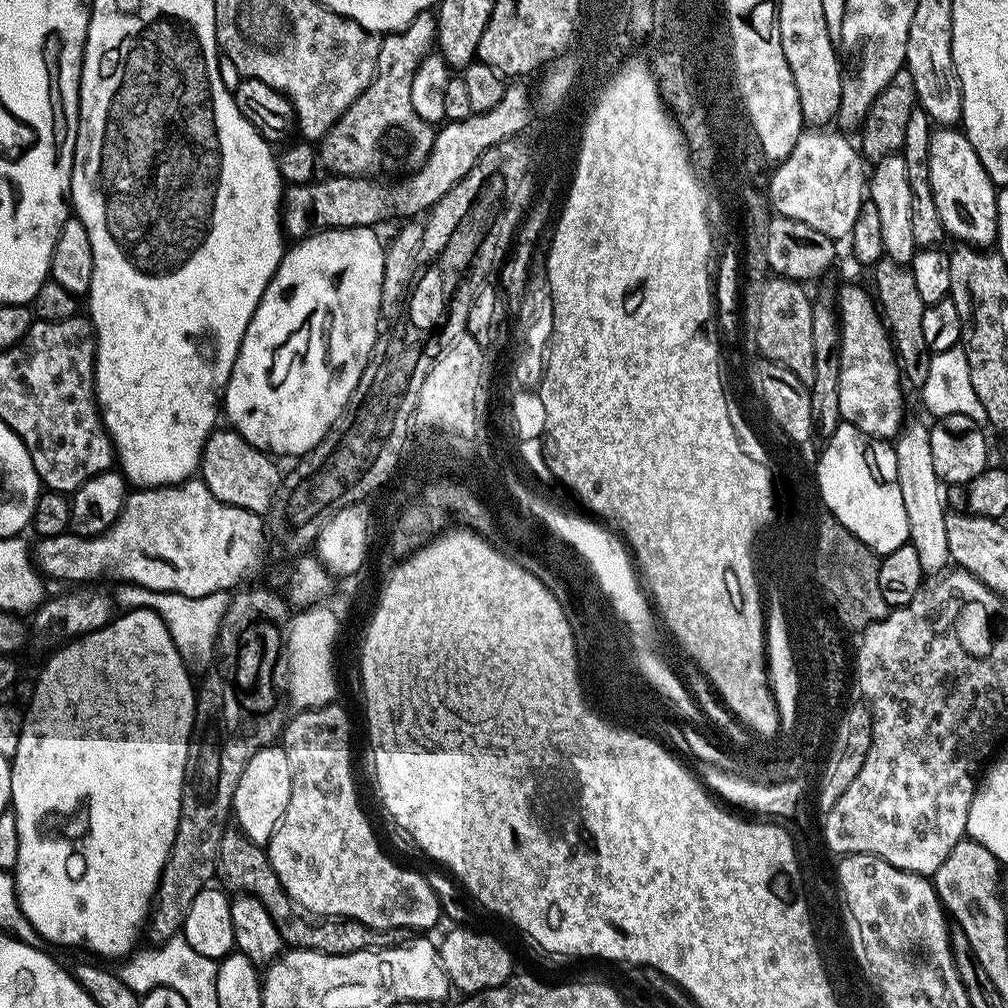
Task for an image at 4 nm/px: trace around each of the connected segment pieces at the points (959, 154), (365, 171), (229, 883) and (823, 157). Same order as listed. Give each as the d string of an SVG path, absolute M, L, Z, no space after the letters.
M940 126L933 131L930 138L930 186L934 194L934 206L938 206L938 214L944 223L945 233L952 236L960 244L971 244L973 248L987 249L996 243L998 230L998 206L996 205L997 185L993 184L990 174L982 166L978 154L974 154L974 146L970 146L963 131L952 126Z
M431 11L420 12L405 28L381 39L376 77L319 141L318 160L329 168L329 173L384 178L389 172L389 177L396 178L424 165L436 141L436 132L433 125L418 118L410 103L410 82L414 82L418 66L433 51L435 42L436 17Z
M225 830L222 834L222 842L216 859L215 879L229 893L253 896L258 902L262 902L270 918L274 918L280 936L289 949L305 948L327 956L345 956L367 948L394 948L402 936L399 928L377 930L360 924L356 920L324 918L319 922L313 922L307 915L302 914L301 909L285 894L284 888L278 882L278 874L274 874L270 866L267 851L239 830Z
M805 130L800 133L794 150L784 160L775 165L768 181L768 198L771 207L777 213L791 220L806 222L806 226L814 226L814 230L822 230L822 234L831 240L843 241L851 237L854 218L858 218L858 210L862 210L870 183L869 173L864 172L866 160L858 151L857 145L852 144L844 136L839 136L832 130Z

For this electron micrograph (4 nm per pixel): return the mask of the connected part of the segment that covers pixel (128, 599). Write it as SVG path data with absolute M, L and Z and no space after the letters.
M127 582L121 583L119 587L120 589L114 592L115 603L119 607L121 604L121 609L124 610L148 608L151 612L156 612L160 615L162 622L170 630L170 634L174 638L174 646L185 664L191 666L193 669L200 667L200 669L203 669L205 666L213 663L214 653L216 651L216 635L220 629L222 618L228 609L228 601L230 599L228 592L215 592L214 594L206 594L205 596L183 596L177 592L155 592L149 588L140 588L137 584Z

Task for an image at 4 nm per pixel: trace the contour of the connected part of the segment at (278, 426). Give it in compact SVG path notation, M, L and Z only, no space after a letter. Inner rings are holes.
M328 228L325 232L315 232L313 236L306 236L295 241L296 244L285 251L280 260L278 270L270 278L250 322L246 326L246 334L240 343L240 349L236 355L236 361L232 367L232 373L222 393L222 412L230 423L231 431L238 433L250 446L267 452L273 457L292 456L299 458L305 456L334 426L334 422L342 414L346 402L350 402L350 394L354 394L354 386L358 386L358 378L368 365L368 359L372 357L372 351L376 345L376 338L381 331L380 299L382 298L383 266L385 245L380 245L380 240L375 236L372 228Z

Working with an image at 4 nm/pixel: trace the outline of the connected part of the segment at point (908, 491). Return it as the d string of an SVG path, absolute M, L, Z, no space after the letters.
M905 423L900 435L895 437L896 461L898 462L898 486L902 486L902 502L906 505L908 538L918 550L918 562L926 574L940 574L949 567L950 557L946 546L946 517L949 509L944 509L946 485L934 470L934 457L930 454L930 428L926 423Z

